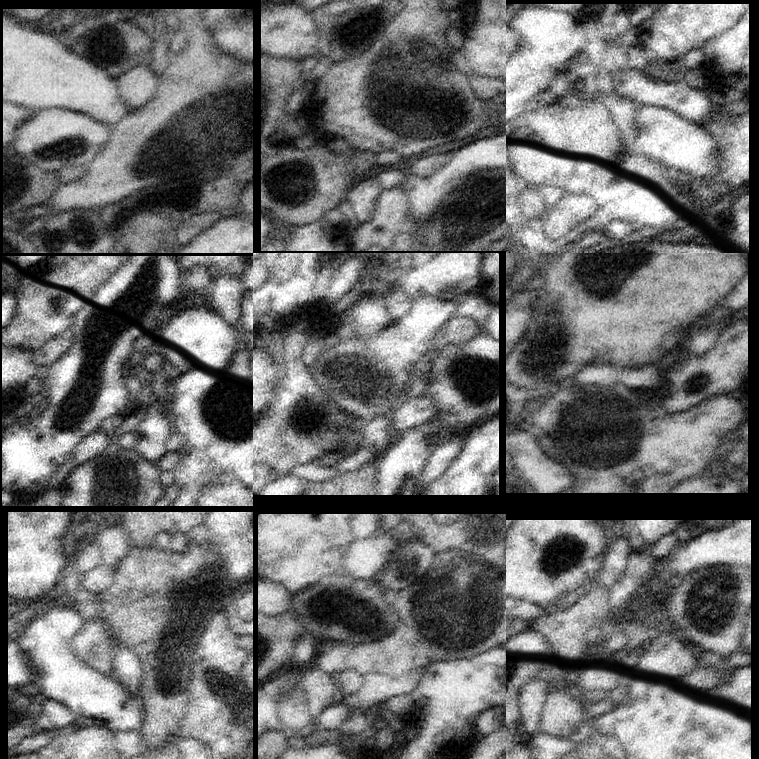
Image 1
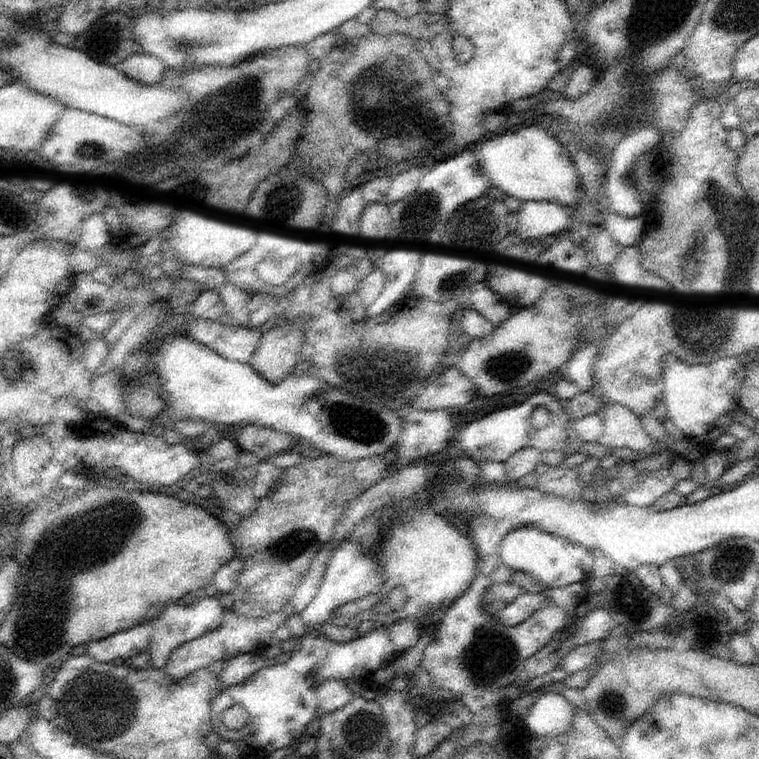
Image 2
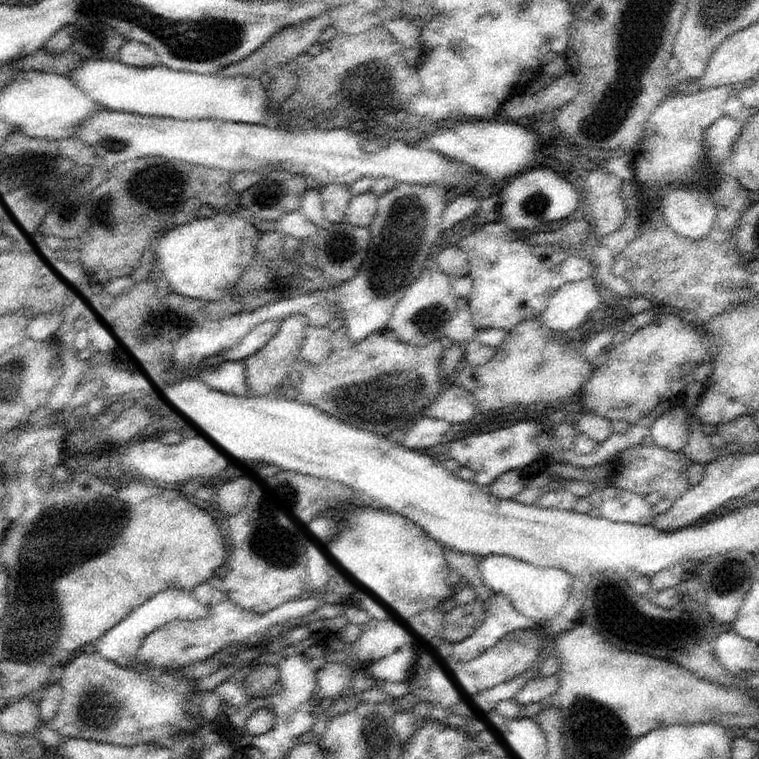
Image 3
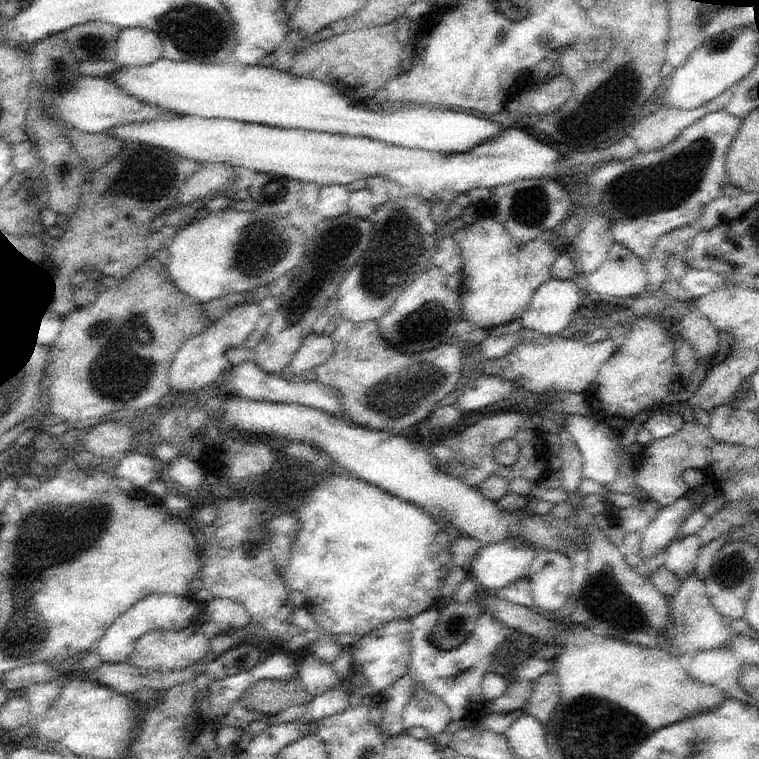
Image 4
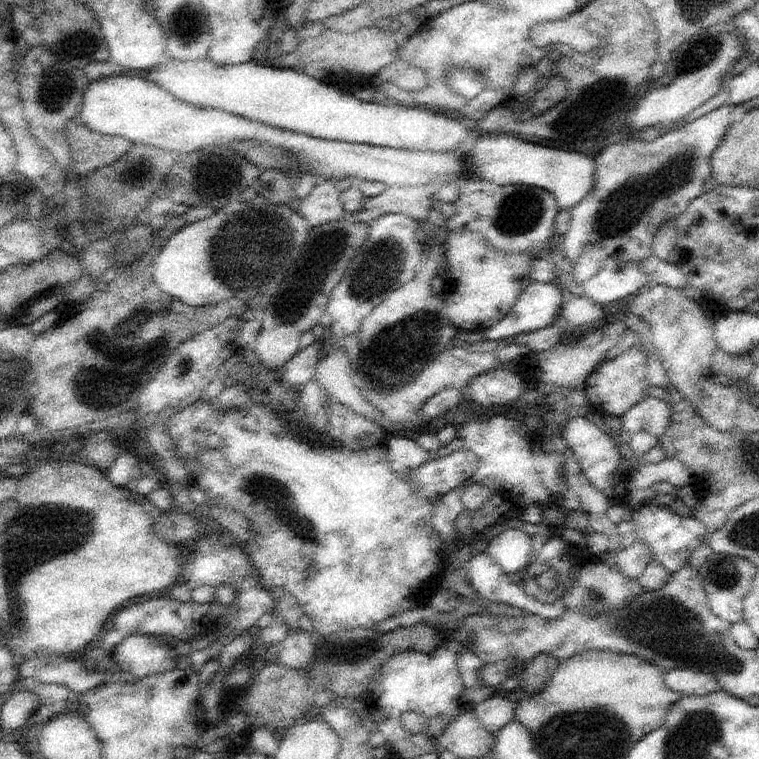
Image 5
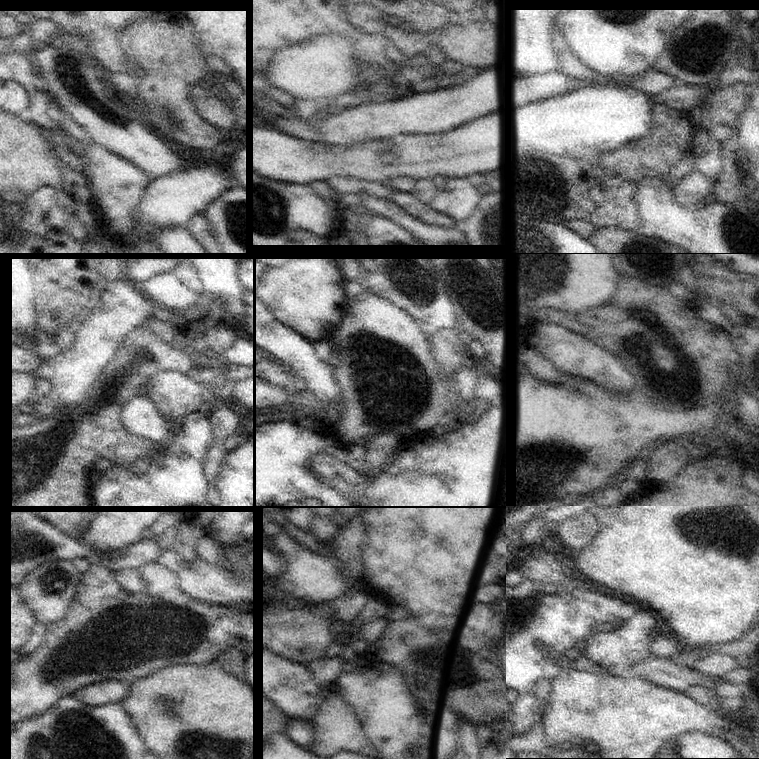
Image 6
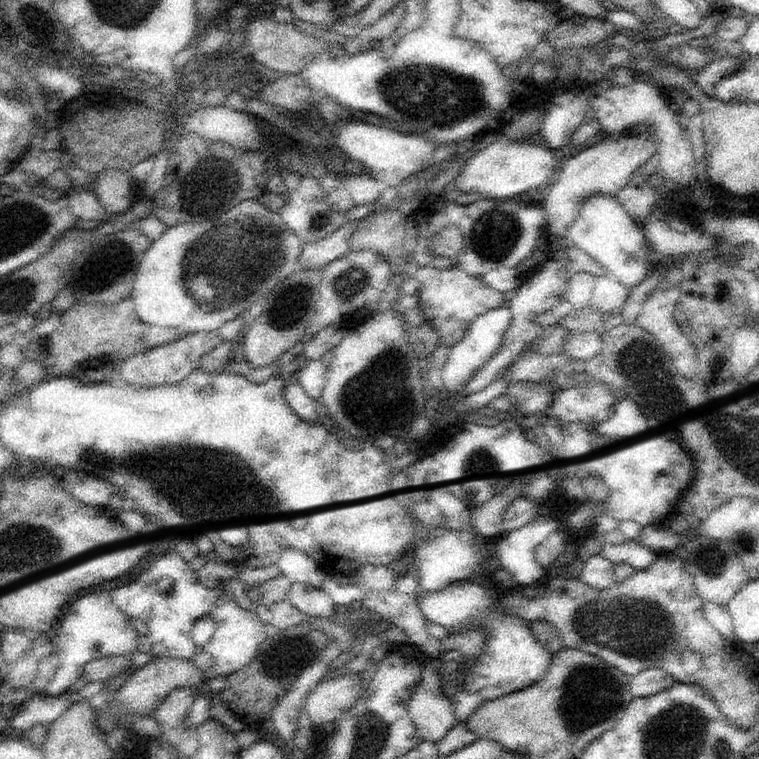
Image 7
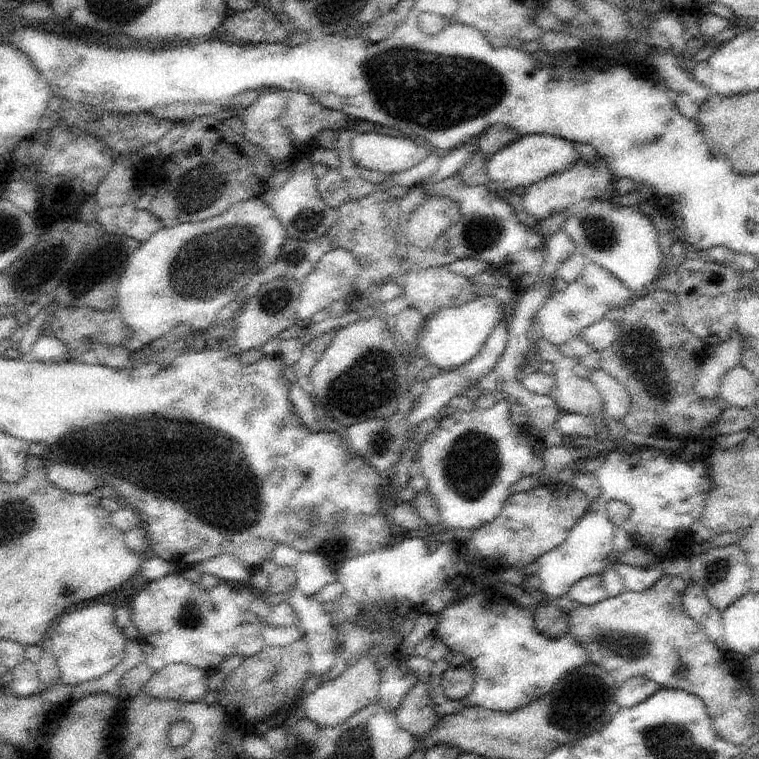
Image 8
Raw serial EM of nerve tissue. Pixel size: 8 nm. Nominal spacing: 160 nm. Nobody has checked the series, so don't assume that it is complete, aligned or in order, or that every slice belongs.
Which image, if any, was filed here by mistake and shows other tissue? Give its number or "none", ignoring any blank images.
none

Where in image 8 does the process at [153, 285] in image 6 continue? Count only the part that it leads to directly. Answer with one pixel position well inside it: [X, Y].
[567, 315]

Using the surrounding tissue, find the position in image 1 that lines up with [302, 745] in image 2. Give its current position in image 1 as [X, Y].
[54, 489]

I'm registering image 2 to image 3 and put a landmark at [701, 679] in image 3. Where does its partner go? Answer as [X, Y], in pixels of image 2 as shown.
[711, 665]

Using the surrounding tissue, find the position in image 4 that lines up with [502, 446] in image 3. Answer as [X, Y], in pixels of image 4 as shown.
[507, 441]

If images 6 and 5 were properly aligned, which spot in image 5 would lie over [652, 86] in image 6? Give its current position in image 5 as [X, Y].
[102, 78]

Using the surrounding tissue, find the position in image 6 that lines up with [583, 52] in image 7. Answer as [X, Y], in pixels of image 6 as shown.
[175, 56]

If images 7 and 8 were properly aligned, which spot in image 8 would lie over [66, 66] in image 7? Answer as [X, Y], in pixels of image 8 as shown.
[65, 62]

